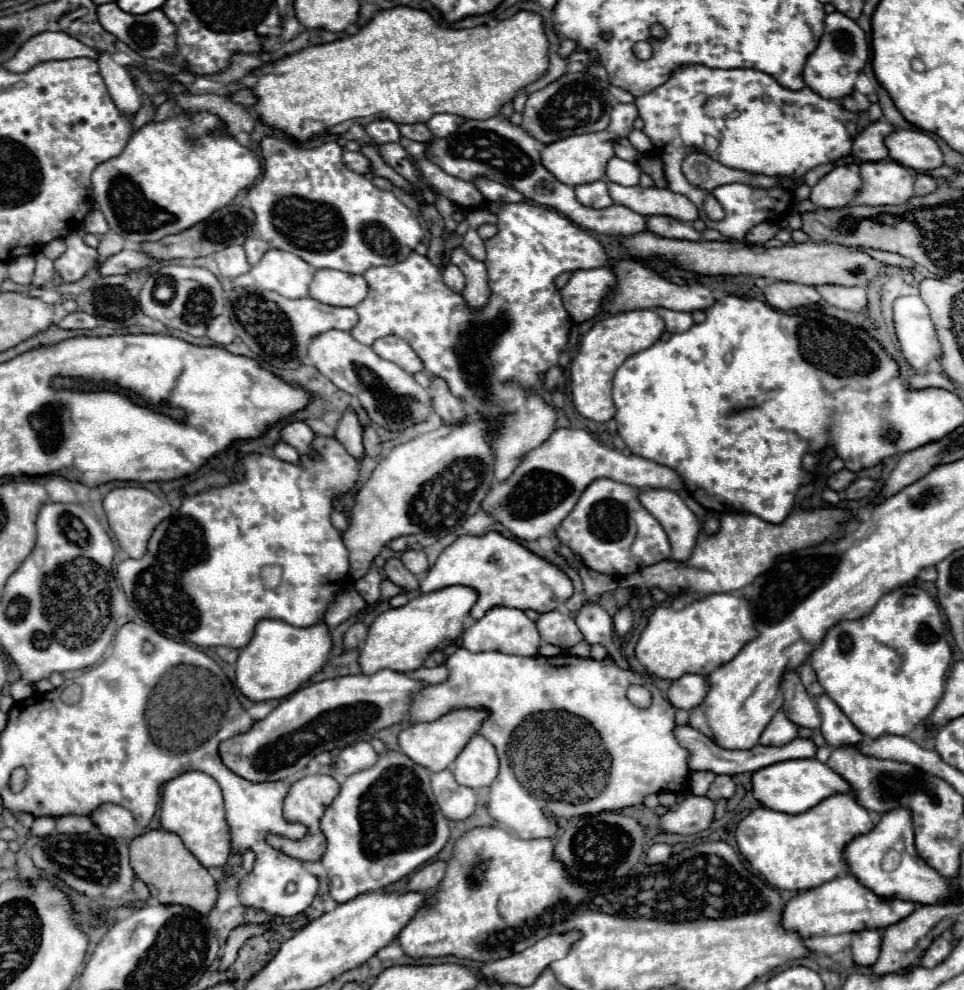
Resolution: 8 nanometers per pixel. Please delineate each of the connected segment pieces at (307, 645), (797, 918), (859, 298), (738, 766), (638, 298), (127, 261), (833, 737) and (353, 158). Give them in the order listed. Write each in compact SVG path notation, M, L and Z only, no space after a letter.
M264 619L258 623L258 633L240 649L236 661L236 687L250 701L284 699L300 689L314 673L318 673L330 657L332 641L324 623L312 627L292 627L284 621Z
M842 875L832 881L826 881L818 887L802 891L788 899L782 909L782 927L786 931L796 931L800 937L820 937L820 935L840 935L860 929L882 929L900 919L908 917L914 911L912 901L902 899L882 899L864 885L854 875Z
M816 285L816 291L834 307L862 311L866 307L866 291L862 287L838 287L838 285Z
M676 725L674 727L674 735L678 739L678 743L682 747L686 747L690 751L690 769L692 771L712 771L712 773L726 773L726 775L738 775L744 771L758 771L762 767L768 767L772 763L778 761L788 761L788 759L804 759L804 757L814 757L816 753L816 745L810 739L800 739L796 737L794 741L790 741L784 747L764 747L764 745L754 745L748 751L728 751L718 747L712 739L708 739L706 735L702 735L698 729L690 727L690 725Z
M624 259L624 261L616 263L614 271L616 271L616 277L618 277L618 285L604 305L610 313L630 311L630 309L650 309L650 307L666 307L666 309L690 313L690 311L696 311L696 309L706 309L706 307L710 307L710 303L716 301L714 293L708 287L704 287L700 283L674 285L674 283L662 279L660 275L652 273L640 261L634 261L634 259Z
M128 249L128 251L120 251L112 257L108 257L106 261L102 261L98 265L98 273L102 277L106 275L118 275L118 273L130 273L130 271L136 271L136 269L142 269L142 267L148 267L152 265L154 259L150 259L148 255L144 255L142 251L138 249Z
M828 695L816 697L816 705L822 719L820 731L828 745L840 747L840 745L862 743L864 735L850 723L850 719L840 711L840 707Z
M344 149L344 163L356 173L370 173L370 163L362 153L352 153Z

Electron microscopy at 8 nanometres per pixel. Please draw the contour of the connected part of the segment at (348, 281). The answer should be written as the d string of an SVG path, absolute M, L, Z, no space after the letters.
M318 269L310 283L310 297L336 307L356 307L368 293L362 275L350 275L334 269Z

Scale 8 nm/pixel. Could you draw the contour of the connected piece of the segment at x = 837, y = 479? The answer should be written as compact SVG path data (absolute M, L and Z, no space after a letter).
M840 469L840 471L832 473L826 483L828 483L828 487L834 489L834 491L844 491L854 479L856 479L856 473L852 473L852 471L848 471L848 469Z

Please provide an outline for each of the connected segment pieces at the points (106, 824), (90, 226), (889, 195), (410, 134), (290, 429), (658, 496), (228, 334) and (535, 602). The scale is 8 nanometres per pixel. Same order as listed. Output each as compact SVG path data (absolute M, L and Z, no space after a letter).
M104 803L90 815L90 819L100 829L100 833L106 837L132 839L136 835L132 813L114 803Z
M92 209L86 217L84 217L84 229L88 231L88 233L108 233L108 223L106 223L106 219L104 219L104 215L102 215L102 211L98 211L98 209Z
M878 161L878 163L860 163L860 175L862 175L862 189L856 195L858 205L902 205L906 199L910 199L914 193L914 177L908 167L896 163L896 161Z
M414 123L414 125L400 125L400 133L412 141L428 143L432 139L432 133L426 123Z
M292 421L282 427L280 439L286 441L288 445L292 445L298 453L310 453L312 451L310 443L314 439L314 431L310 431L310 427L302 421Z
M642 489L638 493L638 501L658 519L658 523L666 531L672 545L670 559L690 559L698 541L700 523L696 515L688 509L688 505L682 501L682 497L670 489Z
M224 315L216 317L210 327L208 327L208 333L206 333L214 343L218 345L228 345L234 341L236 337L236 331L234 331L234 325L230 323L230 319L226 319Z
M486 533L486 535L480 535L480 537L458 537L452 545L448 545L438 555L432 569L428 569L424 581L420 581L420 591L422 593L432 593L432 591L438 591L438 589L444 589L444 587L450 587L450 585L466 585L466 587L470 587L478 593L478 601L470 609L472 619L480 619L482 615L486 615L488 609L492 609L496 605L516 607L516 609L522 609L522 611L536 609L540 613L546 613L546 611L552 611L558 605L562 605L572 595L572 581L558 567L550 565L548 561L530 553L526 547L522 547L514 539L506 539L500 533Z

